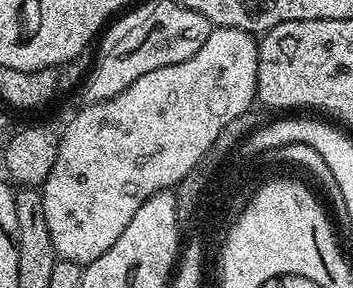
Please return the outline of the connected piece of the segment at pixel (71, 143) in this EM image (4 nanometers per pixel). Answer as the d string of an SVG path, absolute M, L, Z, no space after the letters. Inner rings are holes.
M214 27L213 32L207 37L207 41L203 41L203 49L199 49L199 53L195 53L195 57L187 57L187 61L182 63L167 65L163 69L155 69L151 73L143 73L143 77L139 77L139 81L127 85L127 89L123 89L123 93L102 103L91 103L80 108L82 111L70 121L69 128L65 132L63 130L60 132L55 165L39 188L43 217L47 221L47 233L51 233L51 245L60 258L84 265L103 257L103 253L107 253L107 249L111 249L111 245L115 245L115 241L119 241L119 237L123 237L123 229L127 229L127 225L131 225L131 217L135 217L135 213L139 213L141 206L155 192L176 188L195 169L197 163L212 152L215 137L221 132L223 125L254 106L257 98L257 74L259 73L257 44L258 40L252 31L244 31L238 27Z

